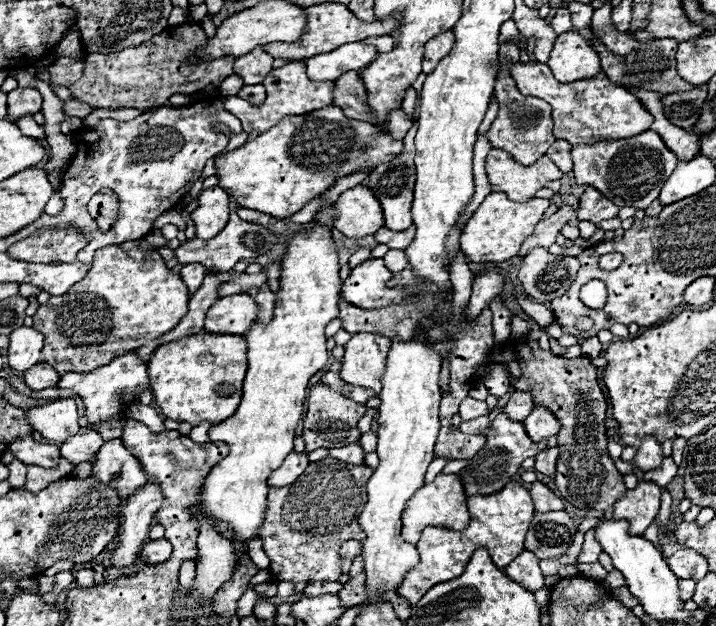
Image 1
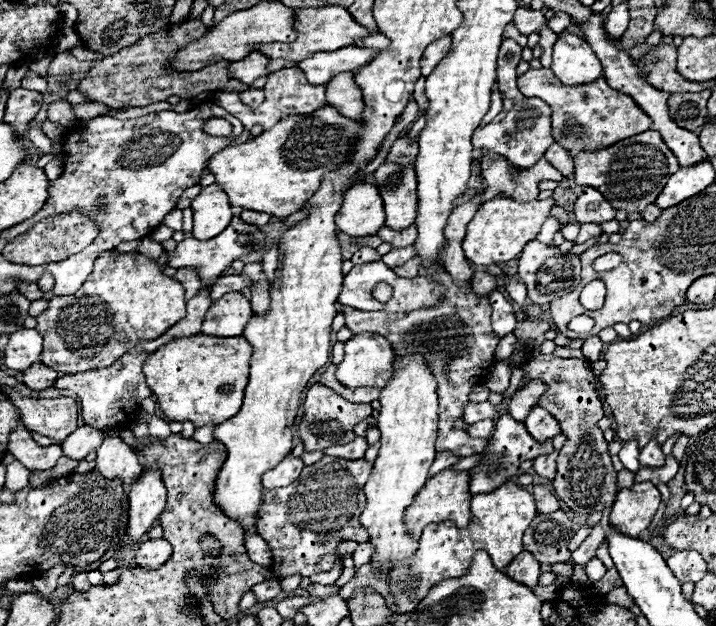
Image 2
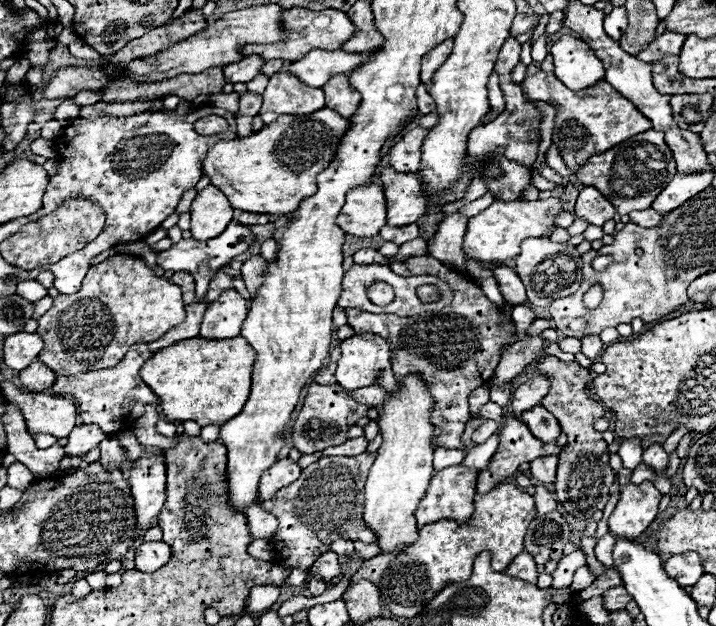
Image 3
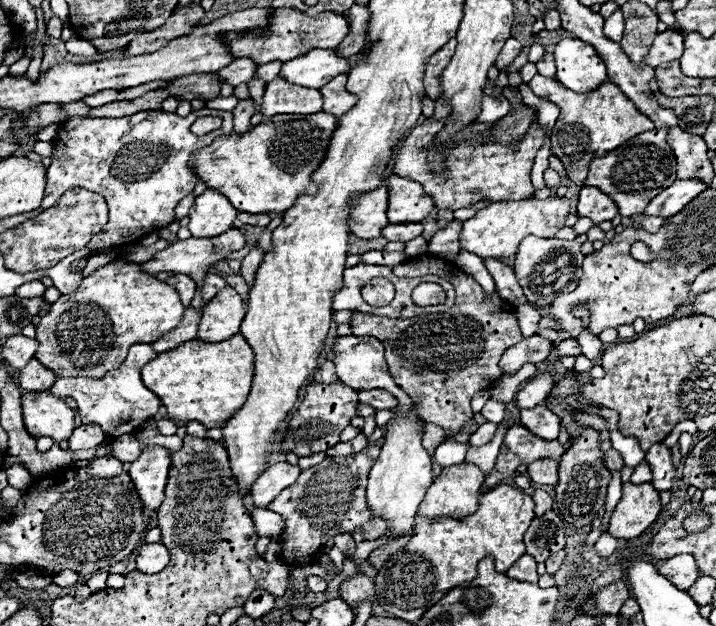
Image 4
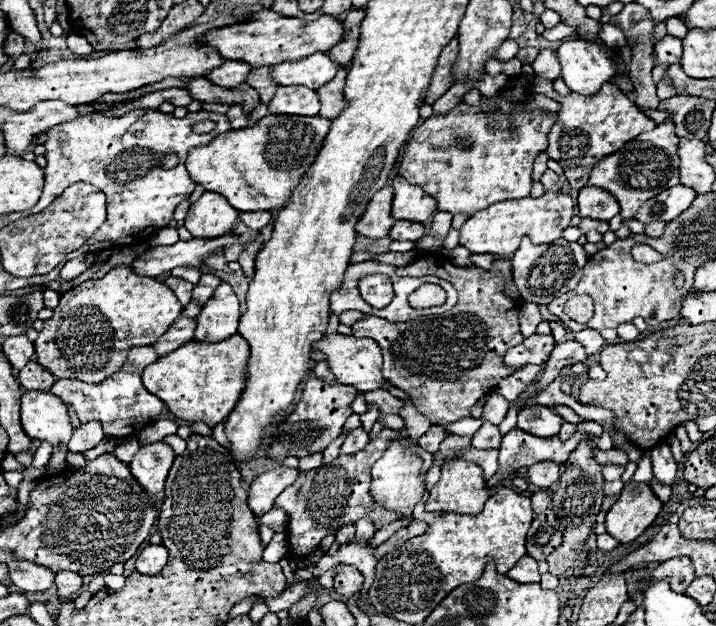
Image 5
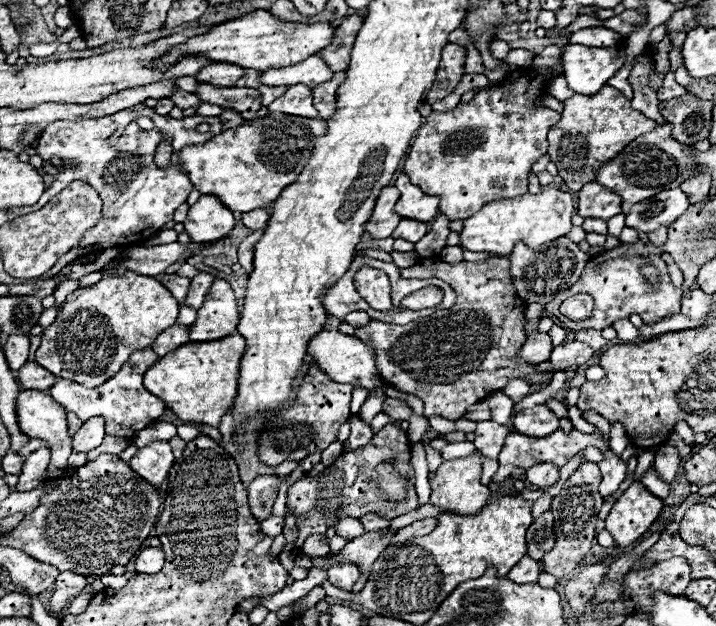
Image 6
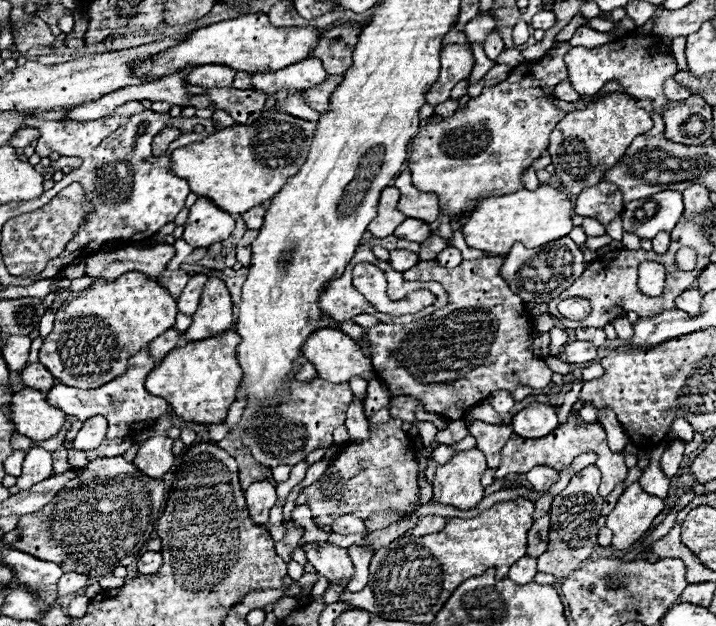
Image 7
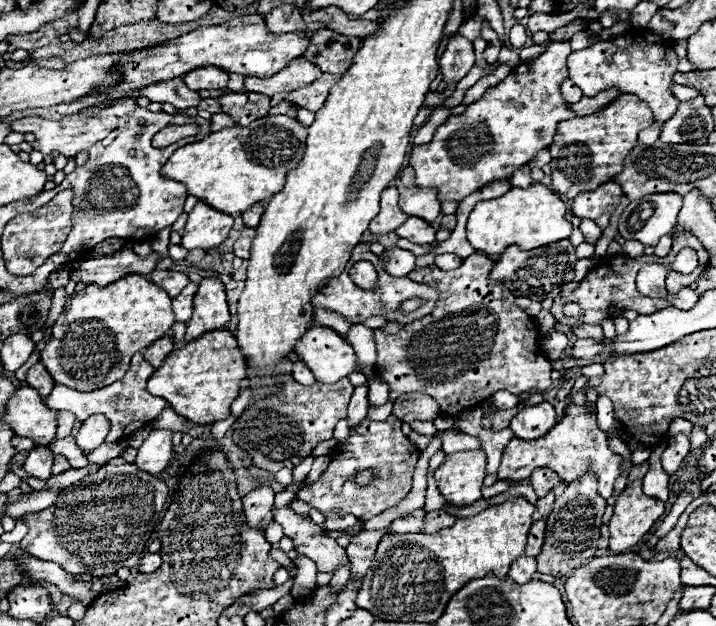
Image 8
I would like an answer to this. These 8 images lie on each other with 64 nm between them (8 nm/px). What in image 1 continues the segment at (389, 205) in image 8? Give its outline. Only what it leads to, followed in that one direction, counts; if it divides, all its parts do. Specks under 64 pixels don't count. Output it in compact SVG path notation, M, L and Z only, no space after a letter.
M354 186L334 204L332 226L348 238L364 238L384 226L384 214L370 188Z

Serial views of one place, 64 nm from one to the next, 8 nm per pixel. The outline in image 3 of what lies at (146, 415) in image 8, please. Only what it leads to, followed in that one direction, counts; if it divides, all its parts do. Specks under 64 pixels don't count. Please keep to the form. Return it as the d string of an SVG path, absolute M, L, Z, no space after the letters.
M134 344L126 356L114 368L102 368L92 372L80 372L74 376L60 376L56 378L52 390L56 394L72 394L78 400L78 410L84 424L96 424L106 434L116 434L130 428L142 414L146 404L158 404L156 394L144 384L140 378L142 364L152 358L146 344Z

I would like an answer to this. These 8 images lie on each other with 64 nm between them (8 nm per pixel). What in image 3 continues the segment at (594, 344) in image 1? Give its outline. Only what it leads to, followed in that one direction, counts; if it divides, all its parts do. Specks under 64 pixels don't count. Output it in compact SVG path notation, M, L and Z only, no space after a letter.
M586 336L586 338L582 338L582 354L586 358L596 360L602 354L602 348L604 348L604 344L602 344L602 340L598 336Z

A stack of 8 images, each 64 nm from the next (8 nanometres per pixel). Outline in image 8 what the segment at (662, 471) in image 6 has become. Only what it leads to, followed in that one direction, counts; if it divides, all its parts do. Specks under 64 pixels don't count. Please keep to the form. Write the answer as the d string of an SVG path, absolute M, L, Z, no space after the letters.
M684 434L674 436L662 454L662 466L664 466L666 474L674 474L680 468L682 460L686 458L688 452L690 452L690 440Z

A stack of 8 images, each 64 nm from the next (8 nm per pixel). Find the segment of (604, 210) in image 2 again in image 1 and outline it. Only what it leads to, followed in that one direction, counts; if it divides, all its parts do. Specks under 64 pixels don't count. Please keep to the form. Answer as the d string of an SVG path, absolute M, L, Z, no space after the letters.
M588 186L586 192L580 196L580 208L578 208L578 220L590 220L594 224L602 220L610 220L618 216L616 204L612 204L608 198L604 198L596 188Z

